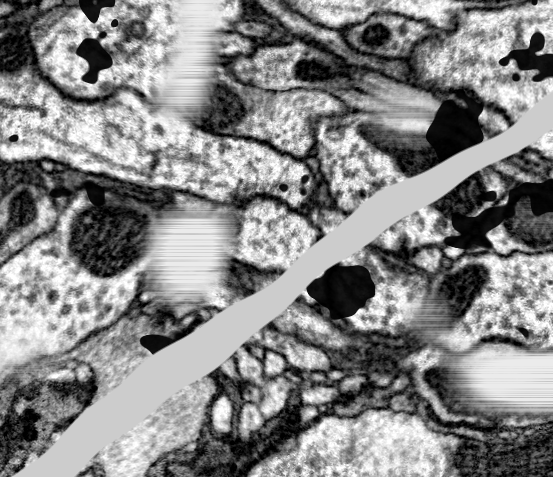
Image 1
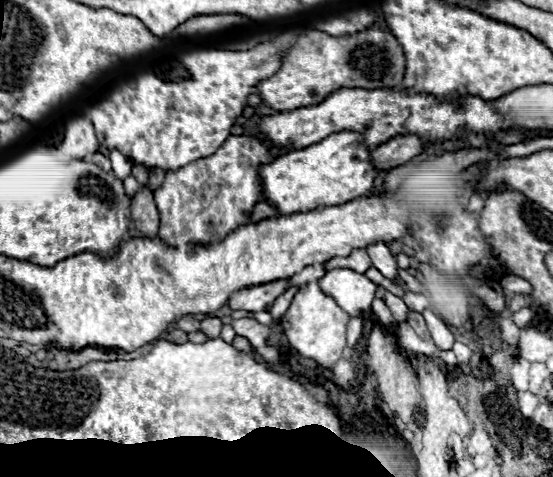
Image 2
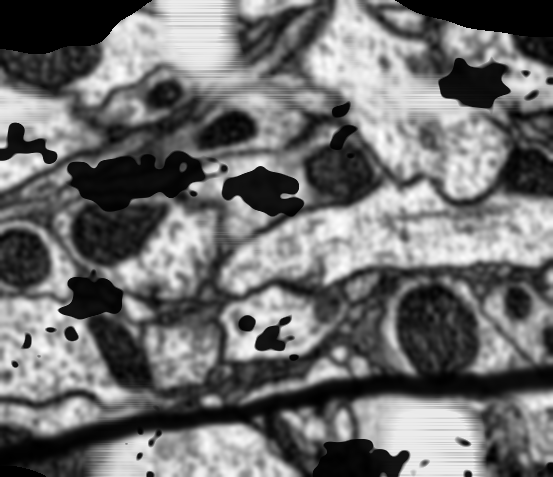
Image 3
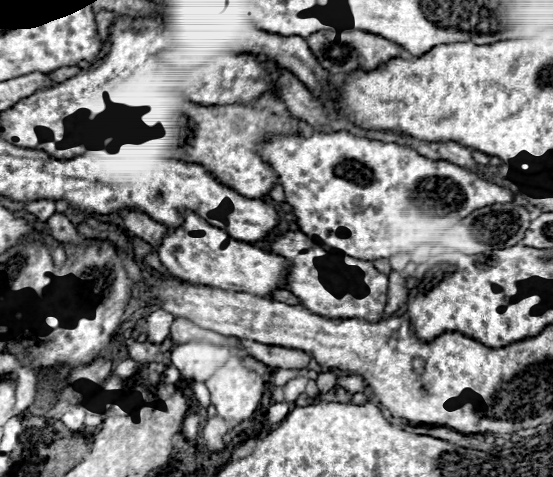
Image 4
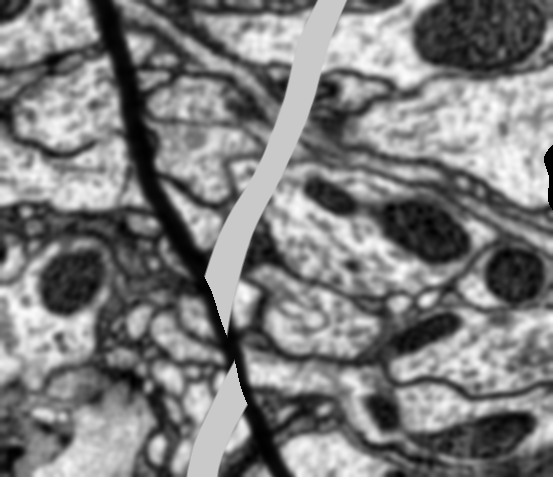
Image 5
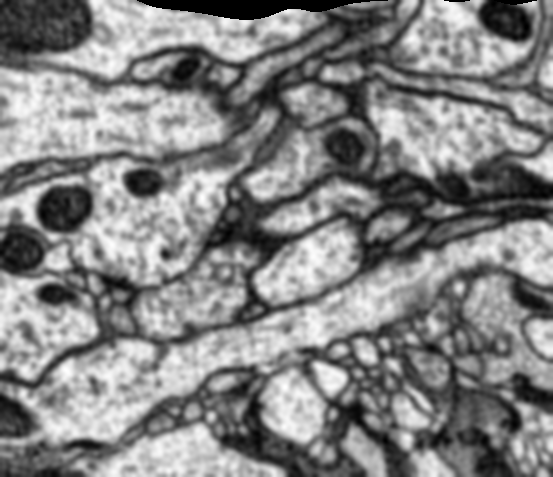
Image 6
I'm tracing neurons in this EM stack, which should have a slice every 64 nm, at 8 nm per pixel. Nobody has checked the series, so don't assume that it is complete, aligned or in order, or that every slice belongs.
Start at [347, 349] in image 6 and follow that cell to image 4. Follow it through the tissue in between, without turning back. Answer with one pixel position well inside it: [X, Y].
[183, 332]

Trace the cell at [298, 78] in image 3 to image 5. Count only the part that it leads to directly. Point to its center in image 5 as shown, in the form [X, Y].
[168, 60]

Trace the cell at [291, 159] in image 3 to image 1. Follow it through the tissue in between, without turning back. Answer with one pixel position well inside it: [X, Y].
[284, 119]

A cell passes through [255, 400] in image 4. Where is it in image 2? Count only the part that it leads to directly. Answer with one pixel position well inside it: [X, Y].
[314, 325]

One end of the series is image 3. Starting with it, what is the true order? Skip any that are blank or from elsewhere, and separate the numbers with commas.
3, 1, 5, 4, 2, 6

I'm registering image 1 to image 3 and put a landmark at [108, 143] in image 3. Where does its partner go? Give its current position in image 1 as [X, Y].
[434, 73]

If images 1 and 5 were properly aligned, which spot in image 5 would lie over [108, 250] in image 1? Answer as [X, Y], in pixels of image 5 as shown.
[68, 292]

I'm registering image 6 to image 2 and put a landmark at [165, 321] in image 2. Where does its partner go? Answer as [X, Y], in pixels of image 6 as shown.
[149, 407]

